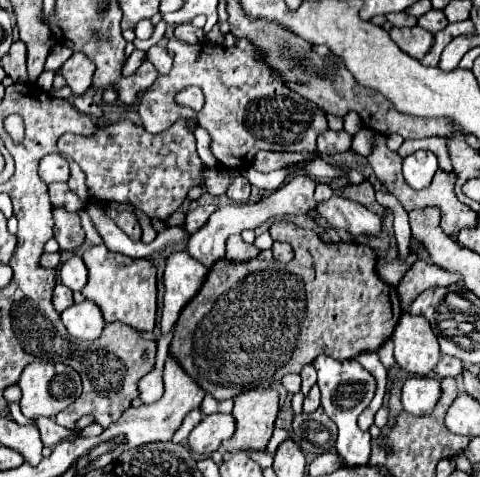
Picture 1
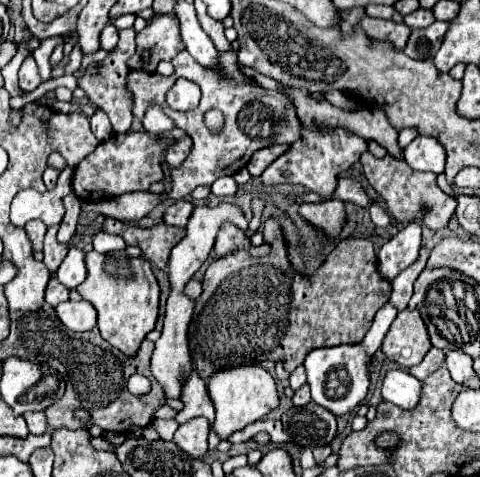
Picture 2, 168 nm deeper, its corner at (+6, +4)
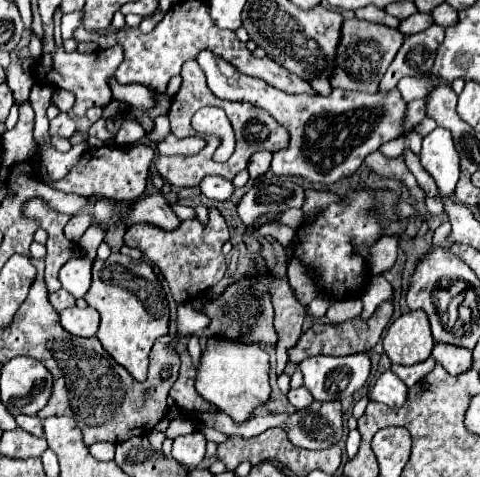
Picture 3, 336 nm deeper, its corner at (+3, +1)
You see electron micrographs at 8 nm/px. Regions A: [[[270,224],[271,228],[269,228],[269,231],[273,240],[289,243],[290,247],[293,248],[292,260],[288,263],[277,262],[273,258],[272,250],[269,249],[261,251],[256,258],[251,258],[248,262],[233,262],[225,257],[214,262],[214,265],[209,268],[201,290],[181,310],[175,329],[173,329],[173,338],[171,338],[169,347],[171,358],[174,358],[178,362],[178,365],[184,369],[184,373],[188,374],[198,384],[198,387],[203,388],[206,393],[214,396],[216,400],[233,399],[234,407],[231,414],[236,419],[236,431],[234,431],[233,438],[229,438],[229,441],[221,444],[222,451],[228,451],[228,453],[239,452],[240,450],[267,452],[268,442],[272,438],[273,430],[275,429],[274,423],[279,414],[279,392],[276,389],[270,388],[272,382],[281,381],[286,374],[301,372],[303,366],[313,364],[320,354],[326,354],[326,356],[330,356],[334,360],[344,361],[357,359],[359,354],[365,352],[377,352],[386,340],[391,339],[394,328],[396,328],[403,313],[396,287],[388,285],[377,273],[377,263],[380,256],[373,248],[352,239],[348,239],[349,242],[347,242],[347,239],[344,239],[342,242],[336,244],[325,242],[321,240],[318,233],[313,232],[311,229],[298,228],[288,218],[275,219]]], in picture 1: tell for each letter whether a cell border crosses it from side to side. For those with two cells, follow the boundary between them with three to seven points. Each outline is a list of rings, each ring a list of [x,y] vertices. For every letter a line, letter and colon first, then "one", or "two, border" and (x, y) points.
A: two, border (269, 388), (248, 390), (232, 398)

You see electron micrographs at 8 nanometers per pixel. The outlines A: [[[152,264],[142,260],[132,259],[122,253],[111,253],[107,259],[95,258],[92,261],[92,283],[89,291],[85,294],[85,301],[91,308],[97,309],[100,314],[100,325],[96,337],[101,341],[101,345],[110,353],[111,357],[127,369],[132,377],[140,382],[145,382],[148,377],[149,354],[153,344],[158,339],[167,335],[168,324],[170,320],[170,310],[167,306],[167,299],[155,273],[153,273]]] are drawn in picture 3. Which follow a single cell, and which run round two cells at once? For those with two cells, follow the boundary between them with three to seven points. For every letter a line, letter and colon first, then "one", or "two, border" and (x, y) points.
A: one

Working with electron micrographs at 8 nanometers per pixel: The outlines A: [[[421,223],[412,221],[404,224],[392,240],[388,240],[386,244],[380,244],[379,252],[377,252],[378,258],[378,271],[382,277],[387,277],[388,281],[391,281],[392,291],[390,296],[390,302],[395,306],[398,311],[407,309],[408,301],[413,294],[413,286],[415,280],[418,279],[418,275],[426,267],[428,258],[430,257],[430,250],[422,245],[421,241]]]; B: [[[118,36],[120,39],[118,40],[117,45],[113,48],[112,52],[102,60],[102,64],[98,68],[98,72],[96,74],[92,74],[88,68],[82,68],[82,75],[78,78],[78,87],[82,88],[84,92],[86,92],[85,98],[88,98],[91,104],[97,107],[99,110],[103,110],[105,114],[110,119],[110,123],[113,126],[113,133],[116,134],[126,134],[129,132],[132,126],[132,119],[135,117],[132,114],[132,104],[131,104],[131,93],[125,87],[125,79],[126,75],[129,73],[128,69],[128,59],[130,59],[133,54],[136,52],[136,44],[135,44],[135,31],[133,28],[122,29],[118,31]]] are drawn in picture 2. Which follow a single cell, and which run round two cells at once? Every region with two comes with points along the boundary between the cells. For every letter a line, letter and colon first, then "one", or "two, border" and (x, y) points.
A: two, border (423, 246), (417, 256), (390, 280)
B: one

